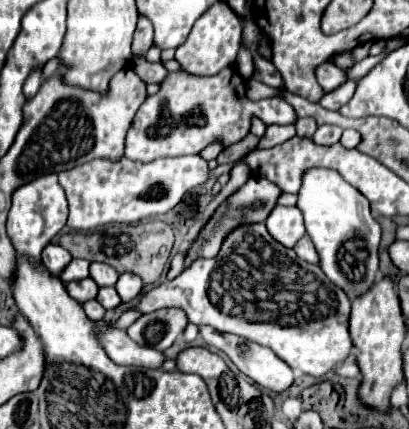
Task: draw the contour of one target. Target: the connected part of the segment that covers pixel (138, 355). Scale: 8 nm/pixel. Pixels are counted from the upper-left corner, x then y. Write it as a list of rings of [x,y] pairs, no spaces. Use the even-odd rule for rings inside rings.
[[[104,320],[98,322],[98,332],[106,354],[120,366],[142,366],[142,368],[160,368],[166,356],[158,350],[150,350],[146,346],[138,346],[126,330],[110,328]]]

